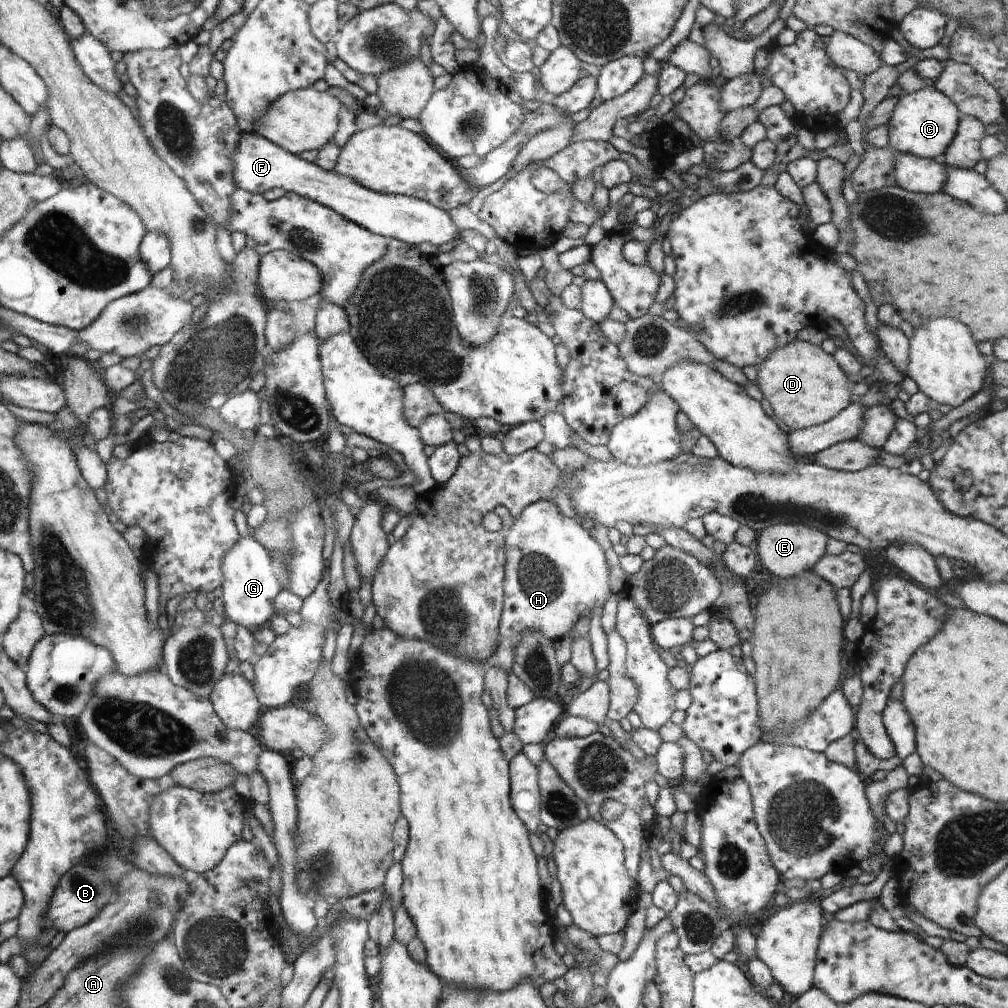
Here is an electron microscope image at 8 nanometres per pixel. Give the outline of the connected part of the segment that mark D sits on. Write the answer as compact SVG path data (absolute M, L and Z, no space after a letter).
M794 341L789 345L771 352L761 364L758 371L758 386L763 398L772 405L773 415L777 421L784 422L792 431L818 426L833 419L851 403L852 382L839 367L836 359L822 349L805 341Z

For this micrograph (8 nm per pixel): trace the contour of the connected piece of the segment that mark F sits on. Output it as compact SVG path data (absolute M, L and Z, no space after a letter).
M254 133L242 134L240 147L234 153L233 159L233 173L238 188L254 194L262 194L278 187L286 192L298 193L301 197L326 205L362 228L370 229L370 232L383 237L398 239L415 247L430 243L444 249L452 244L454 238L460 237L459 233L462 231L453 223L448 211L430 204L427 200L370 190L349 176L327 171Z

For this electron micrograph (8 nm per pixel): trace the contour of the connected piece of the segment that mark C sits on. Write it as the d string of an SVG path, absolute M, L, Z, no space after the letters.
M934 86L907 93L901 97L887 122L889 126L889 146L896 152L908 153L917 157L944 163L947 146L954 140L959 125L960 112L950 98L938 92Z

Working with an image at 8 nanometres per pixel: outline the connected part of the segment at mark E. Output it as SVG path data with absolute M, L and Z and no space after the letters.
M780 523L769 526L760 532L758 544L756 544L759 567L766 568L770 575L780 579L804 574L804 572L812 570L820 557L826 553L828 539L827 534L804 526L802 523Z

